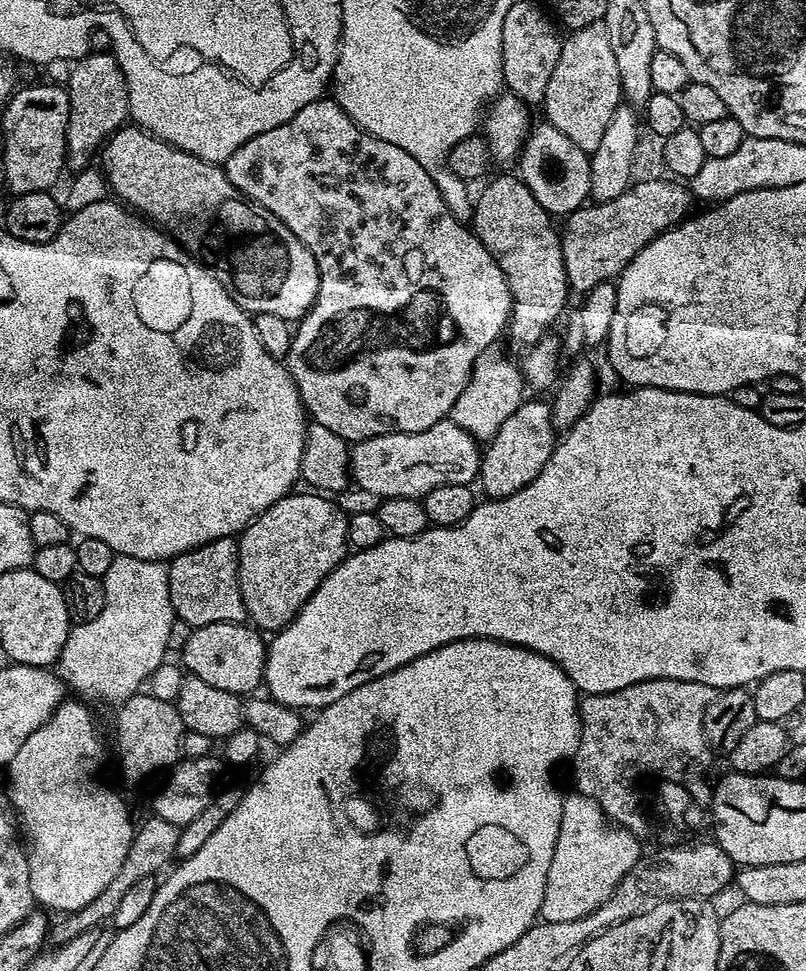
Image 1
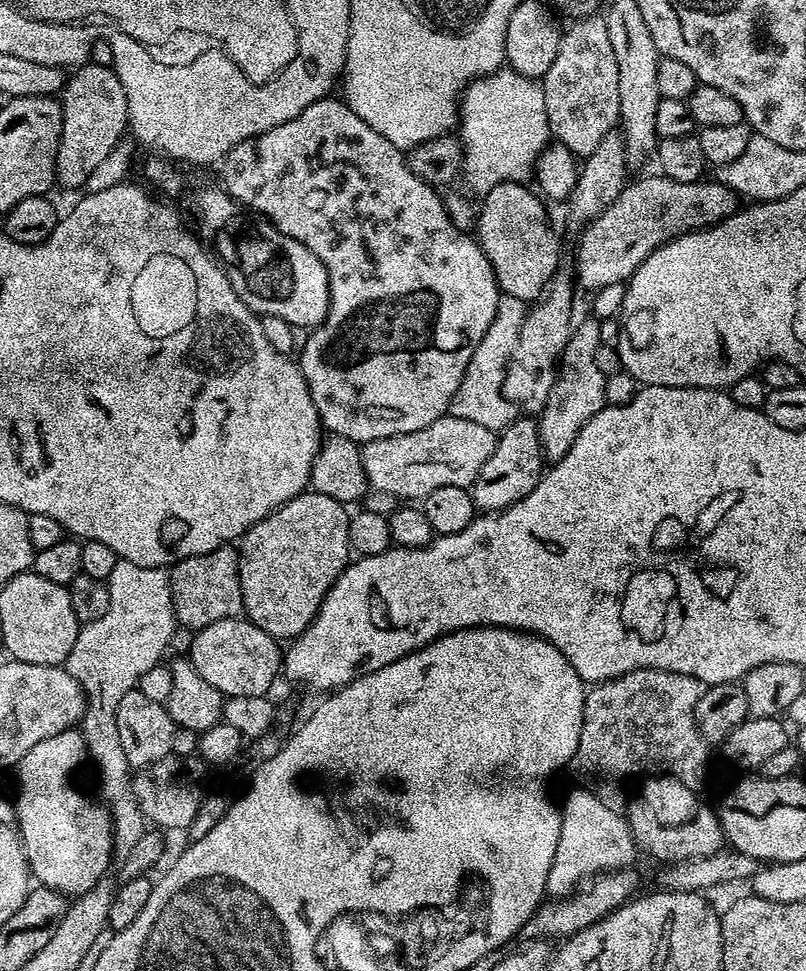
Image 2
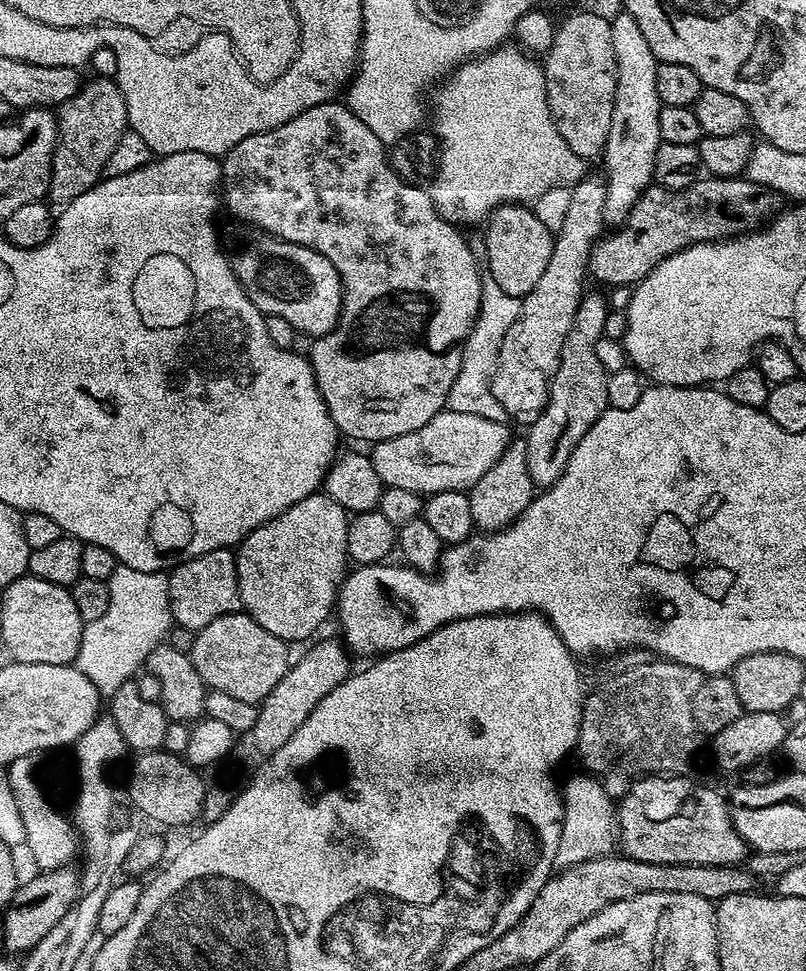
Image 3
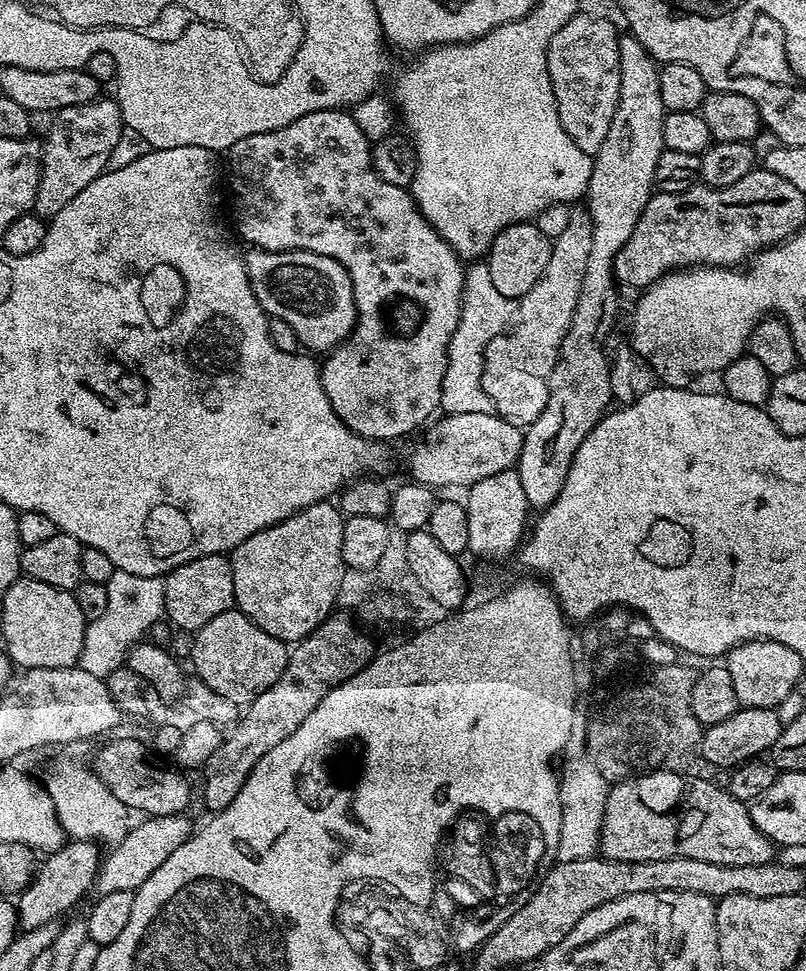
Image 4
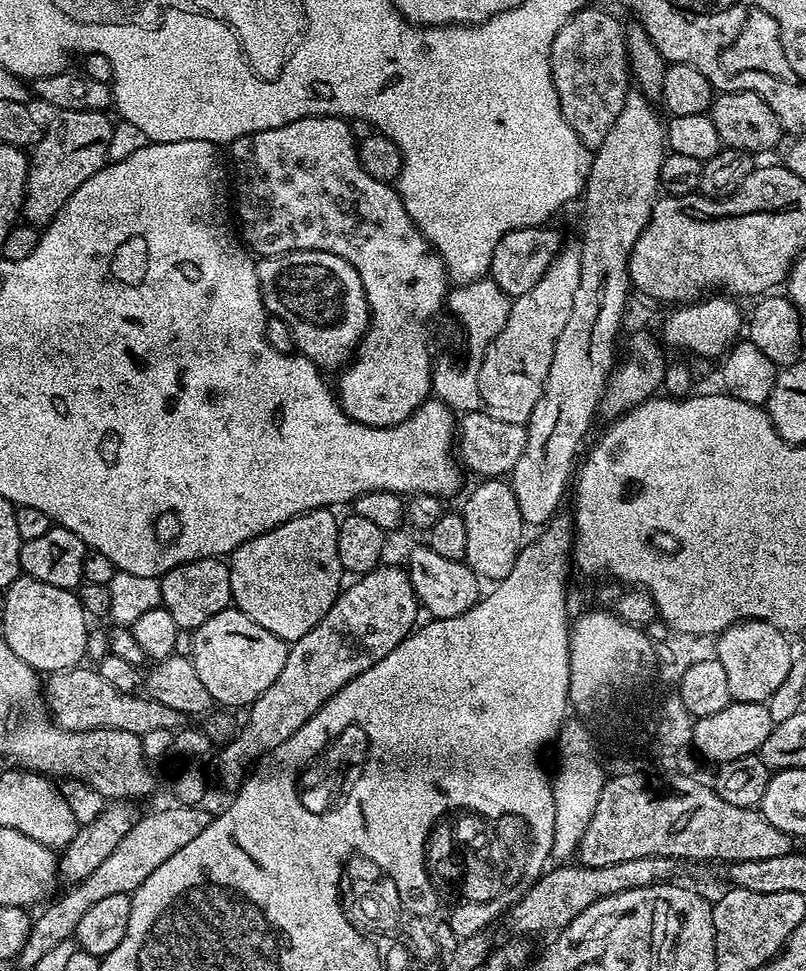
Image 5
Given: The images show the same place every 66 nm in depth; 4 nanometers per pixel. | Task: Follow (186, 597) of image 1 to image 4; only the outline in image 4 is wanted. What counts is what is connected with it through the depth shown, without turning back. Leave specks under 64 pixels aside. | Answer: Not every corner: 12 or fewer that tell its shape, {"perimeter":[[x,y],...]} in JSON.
{"perimeter":[[224,554],[182,562],[164,577],[164,616],[196,633],[233,611]]}

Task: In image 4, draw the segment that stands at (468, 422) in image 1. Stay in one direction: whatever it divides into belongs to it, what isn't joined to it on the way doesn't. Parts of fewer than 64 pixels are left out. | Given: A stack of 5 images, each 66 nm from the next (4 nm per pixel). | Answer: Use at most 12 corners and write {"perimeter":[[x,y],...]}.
{"perimeter":[[487,261],[465,271],[439,409],[488,413],[485,348],[511,324]]}

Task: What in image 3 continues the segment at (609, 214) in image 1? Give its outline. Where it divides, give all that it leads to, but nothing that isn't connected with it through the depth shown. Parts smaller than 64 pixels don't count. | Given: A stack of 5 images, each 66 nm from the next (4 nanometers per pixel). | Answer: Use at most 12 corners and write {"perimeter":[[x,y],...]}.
{"perimeter":[[747,178],[649,186],[591,279],[635,286],[679,249],[747,234],[779,192]]}

